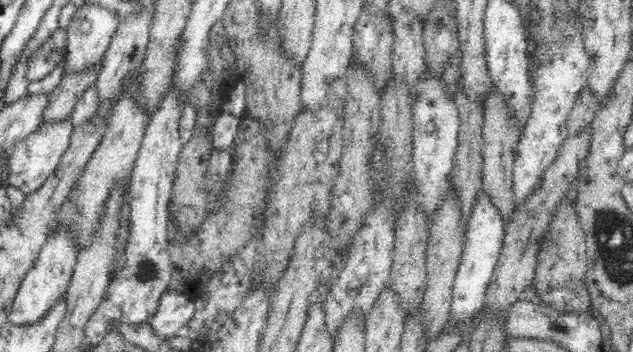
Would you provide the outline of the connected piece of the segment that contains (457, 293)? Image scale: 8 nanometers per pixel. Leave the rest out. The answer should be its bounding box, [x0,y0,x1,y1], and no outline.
[450,189,505,323]

